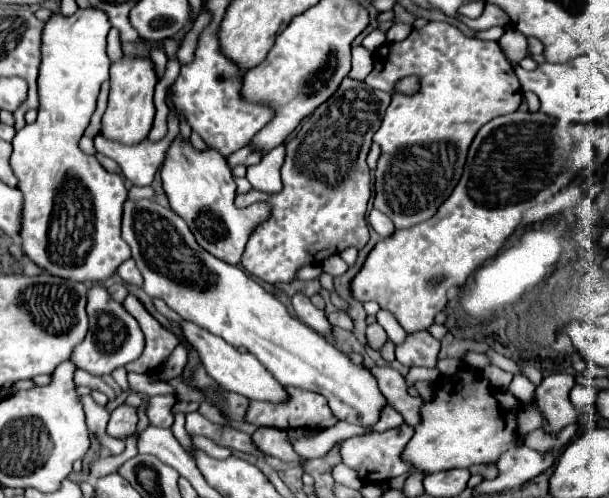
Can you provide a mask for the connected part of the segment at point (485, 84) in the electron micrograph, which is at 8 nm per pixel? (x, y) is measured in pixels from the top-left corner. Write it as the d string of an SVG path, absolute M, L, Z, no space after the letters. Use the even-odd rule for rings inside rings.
M429 22L423 30L413 30L401 42L379 46L373 52L373 64L375 68L365 82L373 88L389 92L393 98L385 112L381 130L373 136L373 140L381 146L381 156L375 168L375 208L387 214L395 228L409 228L429 220L449 198L463 174L467 150L479 128L495 116L515 112L521 106L523 94L519 80L497 42L465 36L457 26L447 22ZM405 76L419 78L419 90L415 94L401 94L395 90L395 84Z

